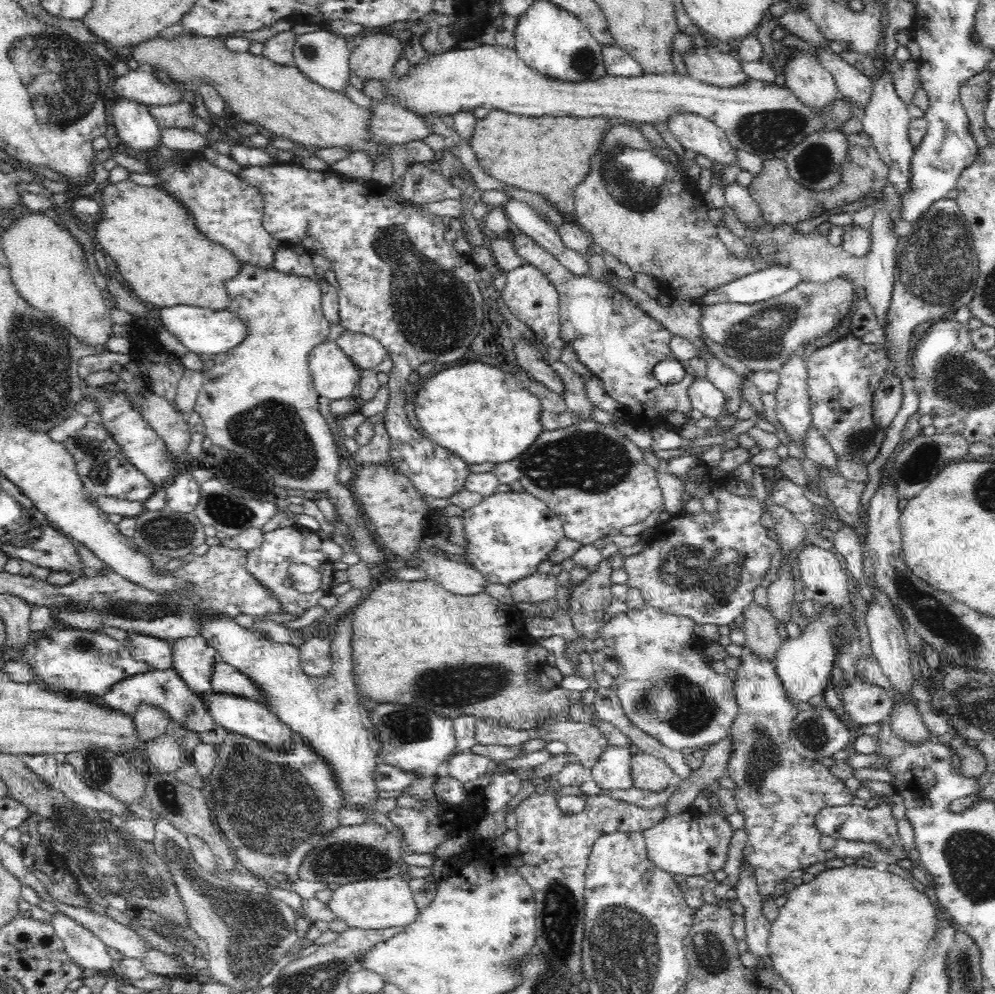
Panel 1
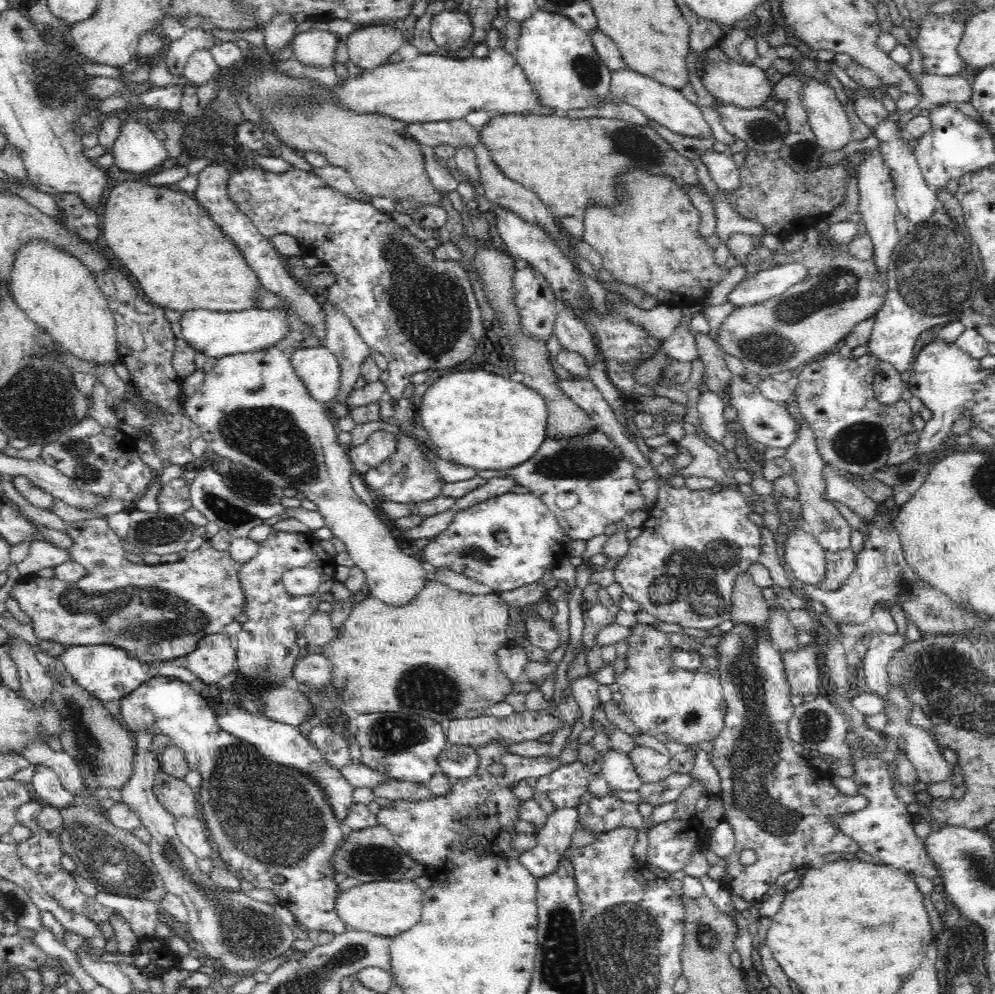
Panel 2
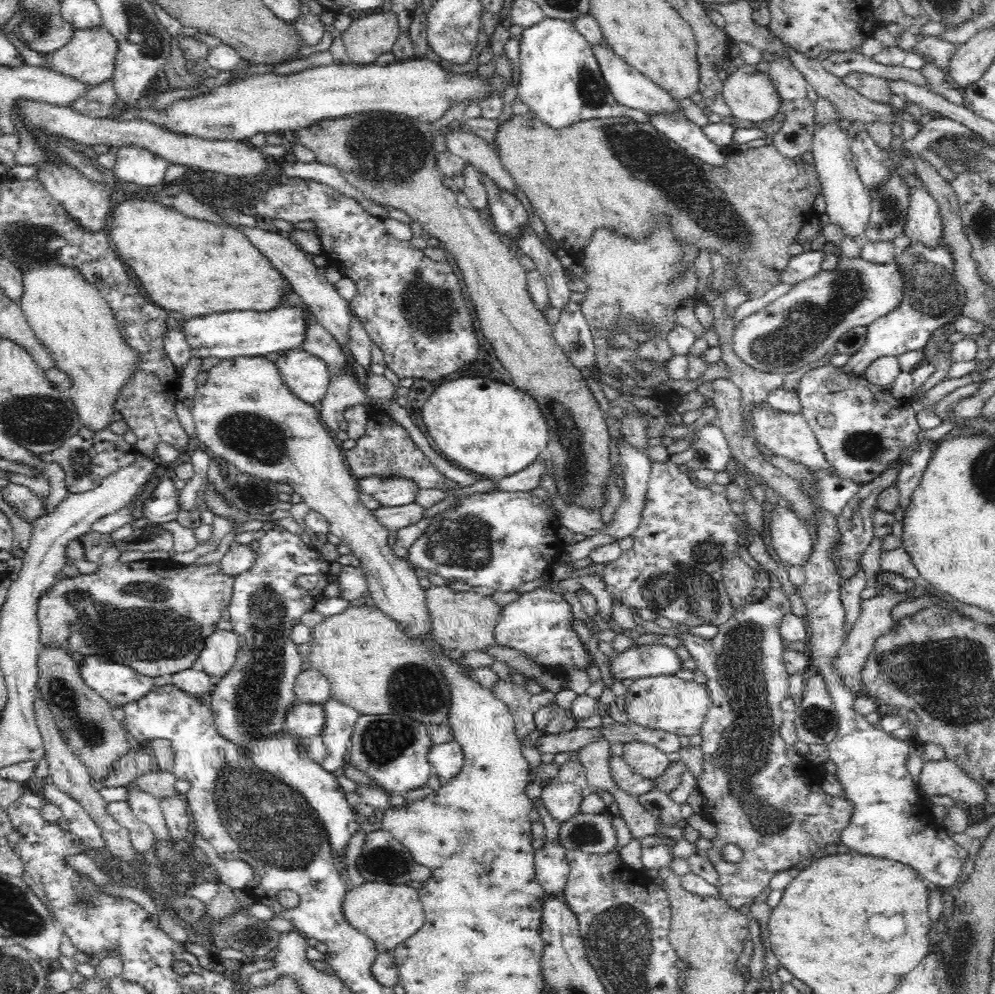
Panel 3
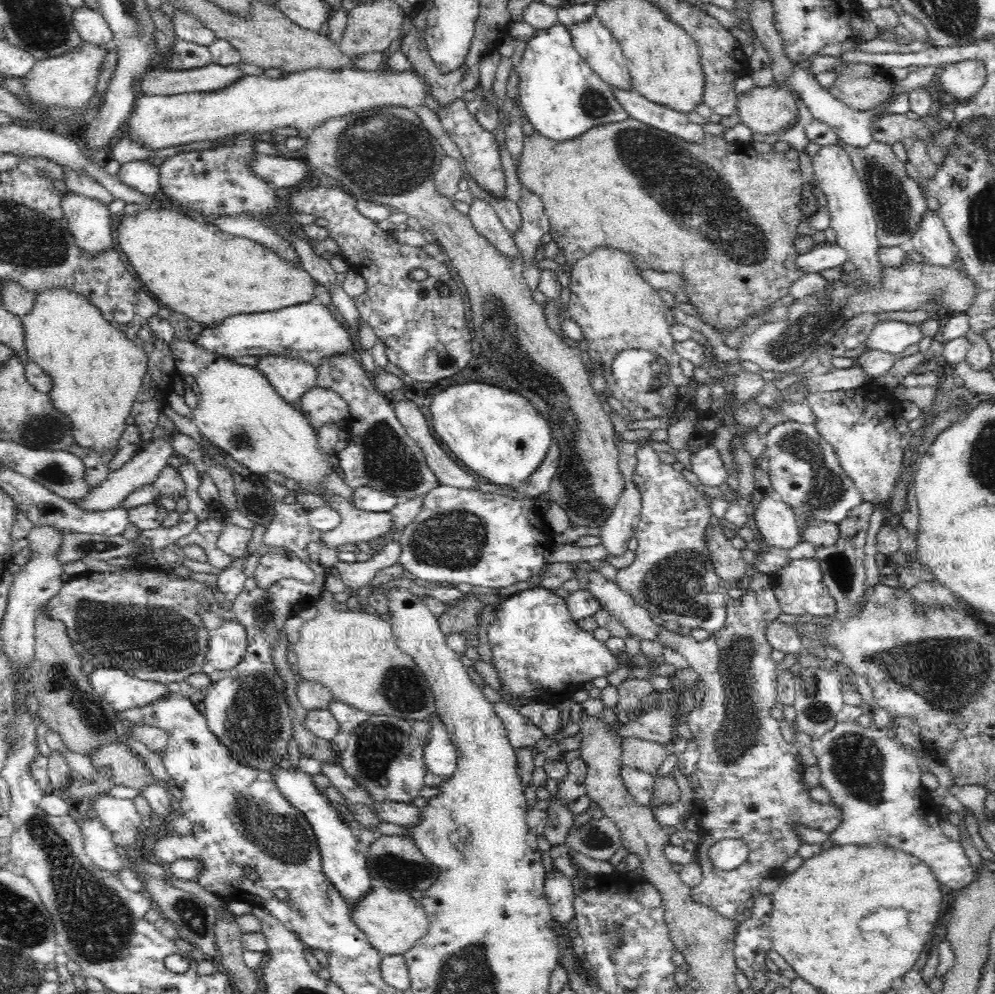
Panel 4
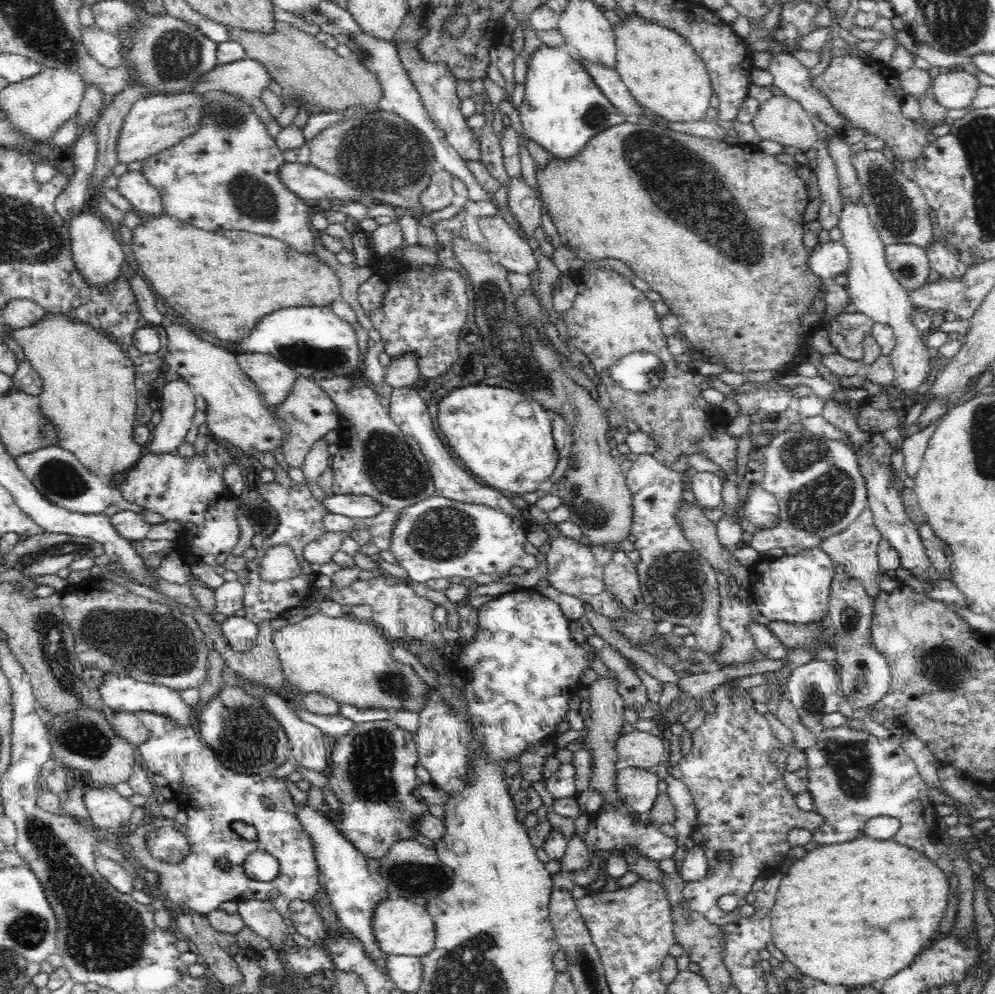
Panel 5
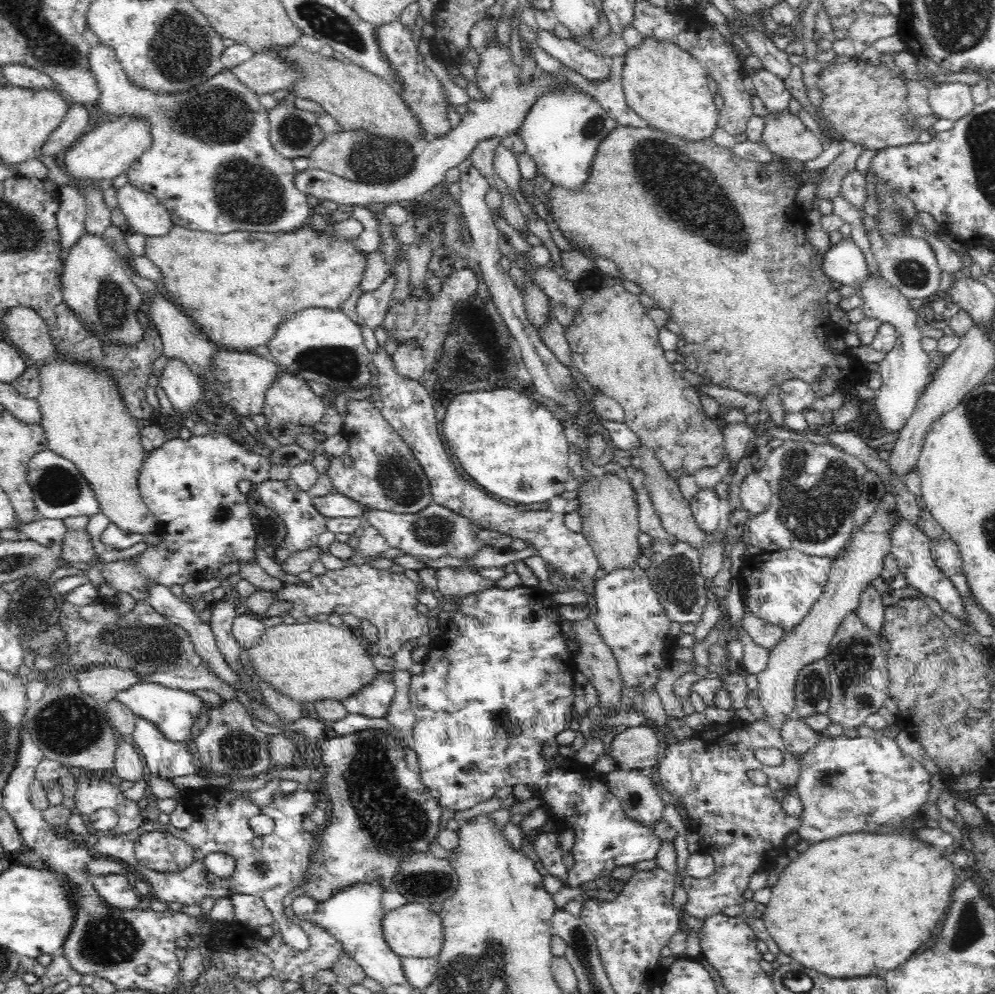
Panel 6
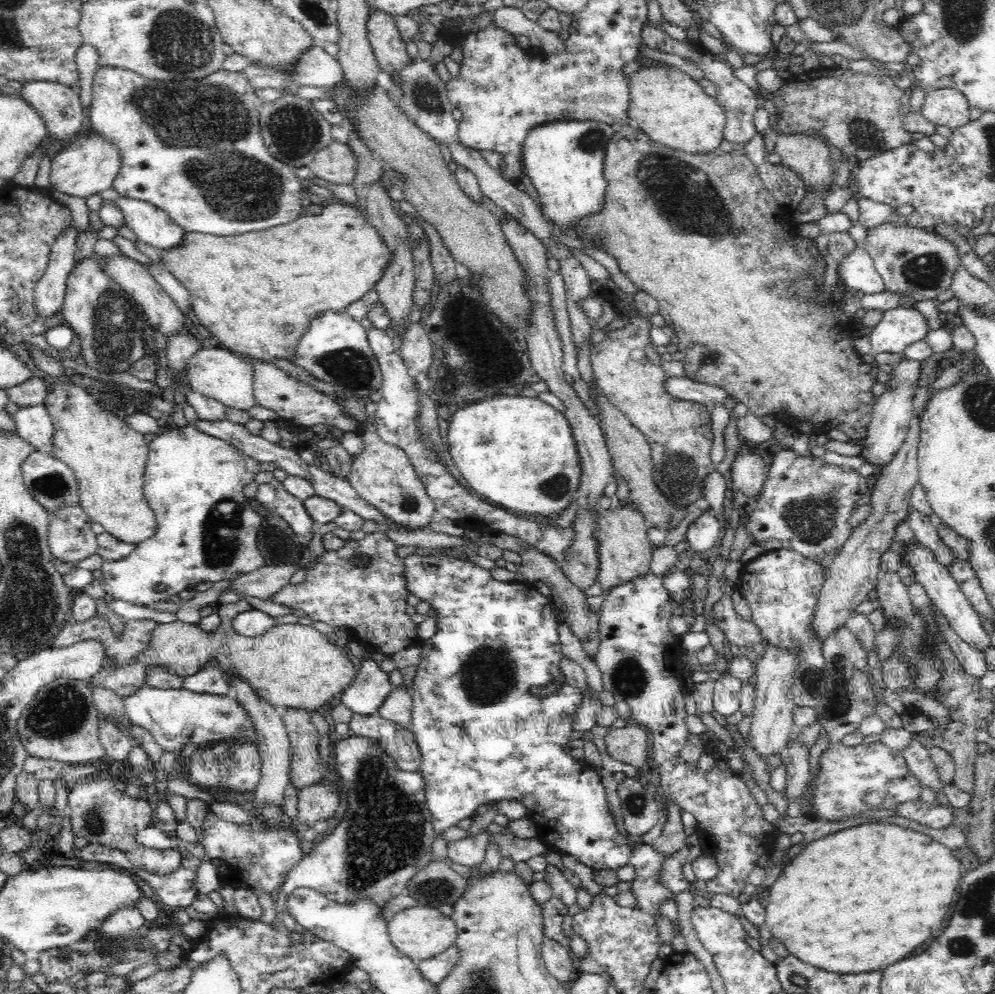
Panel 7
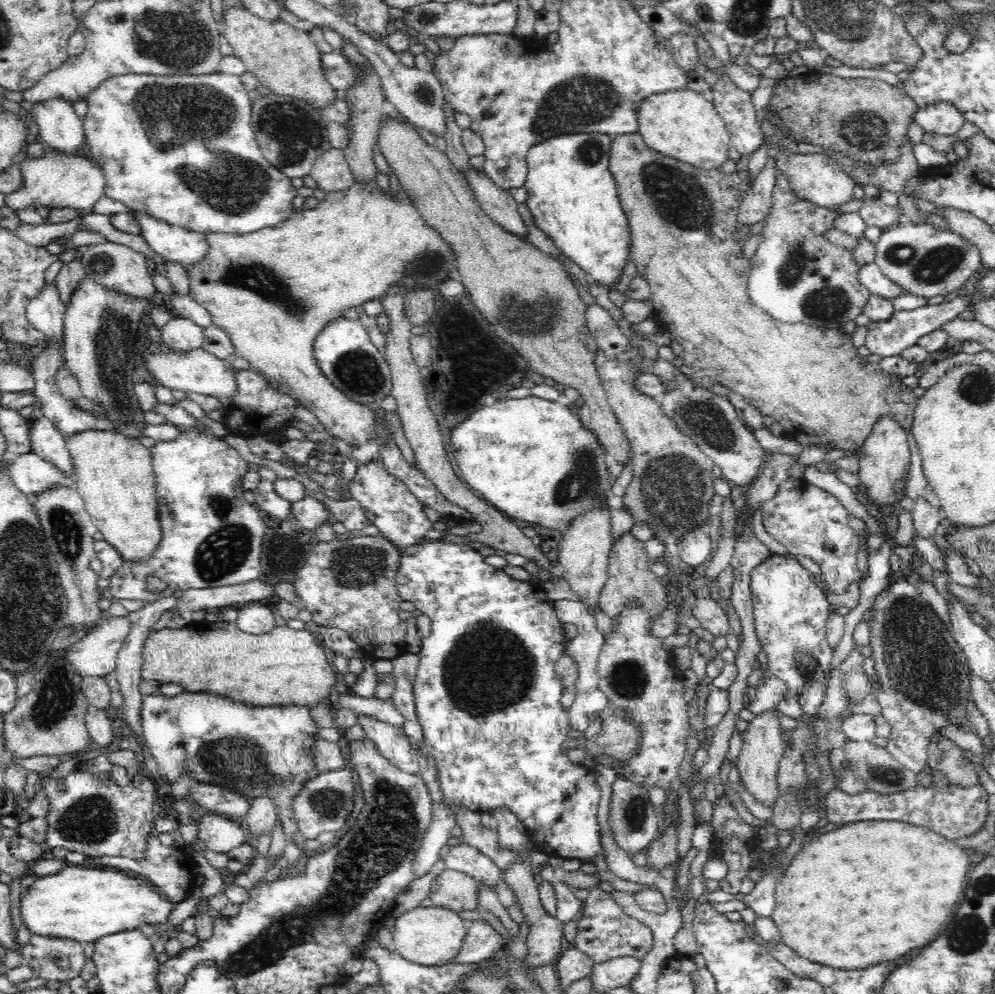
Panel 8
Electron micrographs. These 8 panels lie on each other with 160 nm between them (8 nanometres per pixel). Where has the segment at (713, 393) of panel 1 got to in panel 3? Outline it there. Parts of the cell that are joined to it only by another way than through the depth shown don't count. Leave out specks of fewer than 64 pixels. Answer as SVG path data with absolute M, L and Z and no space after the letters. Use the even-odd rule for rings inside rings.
M709 423L699 430L698 440L688 450L673 454L672 460L674 464L686 466L696 470L697 468L706 468L714 471L714 473L720 472L721 470L726 471L726 465L732 458L731 450L728 442L726 441L723 431L716 426L714 423Z

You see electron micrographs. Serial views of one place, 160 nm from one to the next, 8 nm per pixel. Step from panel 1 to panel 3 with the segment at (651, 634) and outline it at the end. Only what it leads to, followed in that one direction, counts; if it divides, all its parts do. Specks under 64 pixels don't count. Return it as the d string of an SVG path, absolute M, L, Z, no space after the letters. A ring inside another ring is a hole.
M660 675L634 679L624 696L625 711L629 722L664 730L676 736L700 734L710 706L710 693L703 679L684 680L676 675Z

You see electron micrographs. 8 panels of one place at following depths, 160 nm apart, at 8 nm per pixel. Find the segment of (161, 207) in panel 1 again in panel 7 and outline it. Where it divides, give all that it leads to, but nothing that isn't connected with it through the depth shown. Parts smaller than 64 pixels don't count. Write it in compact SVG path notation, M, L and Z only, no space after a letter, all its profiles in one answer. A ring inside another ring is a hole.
M336 199L325 203L319 215L312 215L312 213L305 211L288 224L273 226L266 230L221 237L187 232L178 246L170 250L158 250L158 254L160 254L160 260L165 269L182 282L190 292L190 302L194 314L200 324L209 330L210 336L214 336L224 346L224 349L230 350L238 356L246 356L270 364L274 364L276 359L287 359L292 362L299 338L309 329L310 321L326 311L345 312L349 304L356 303L366 292L376 286L378 279L382 276L382 271L391 259L390 249L382 240L381 234L366 220L361 208L358 208L356 204L348 205L348 203Z

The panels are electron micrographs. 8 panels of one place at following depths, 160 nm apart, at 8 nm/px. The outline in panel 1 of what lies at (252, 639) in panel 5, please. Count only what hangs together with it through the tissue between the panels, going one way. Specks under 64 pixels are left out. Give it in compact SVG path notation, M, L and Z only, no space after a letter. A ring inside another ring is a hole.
M201 635L194 638L178 638L172 648L172 669L174 669L180 678L188 685L188 688L194 693L203 697L210 696L213 693L211 678L213 666L217 660L221 660L218 651L206 644Z

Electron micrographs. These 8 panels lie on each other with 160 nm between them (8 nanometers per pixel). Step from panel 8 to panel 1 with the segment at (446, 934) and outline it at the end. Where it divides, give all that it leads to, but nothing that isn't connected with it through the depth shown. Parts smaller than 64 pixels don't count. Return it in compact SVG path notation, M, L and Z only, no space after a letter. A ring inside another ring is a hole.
M400 876L344 884L333 892L327 904L336 919L344 921L350 929L380 930L406 927L416 921L420 912L409 882Z

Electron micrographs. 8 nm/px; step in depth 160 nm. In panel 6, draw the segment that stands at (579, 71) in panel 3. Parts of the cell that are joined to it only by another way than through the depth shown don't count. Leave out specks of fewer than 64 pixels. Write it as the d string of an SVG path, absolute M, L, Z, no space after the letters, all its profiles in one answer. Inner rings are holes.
M554 77L553 86L540 95L524 117L517 130L526 146L526 152L539 172L548 180L548 186L560 185L568 190L581 187L589 175L589 166L594 162L596 150L618 123L594 97L576 87L564 77Z

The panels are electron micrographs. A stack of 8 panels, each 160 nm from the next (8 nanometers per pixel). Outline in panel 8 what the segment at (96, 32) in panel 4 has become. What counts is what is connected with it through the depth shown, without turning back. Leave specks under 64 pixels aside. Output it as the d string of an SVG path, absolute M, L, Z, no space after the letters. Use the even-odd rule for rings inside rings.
M214 72L214 74L174 74L170 76L155 77L151 74L121 74L107 78L97 89L87 96L88 112L83 118L85 132L86 152L96 159L96 162L106 177L104 195L124 203L128 208L140 213L160 219L172 226L187 228L192 232L202 234L248 234L257 230L266 229L284 222L295 211L292 200L298 194L298 189L292 185L286 174L278 167L270 164L262 153L252 128L252 100L249 90L242 84L241 78L233 74Z

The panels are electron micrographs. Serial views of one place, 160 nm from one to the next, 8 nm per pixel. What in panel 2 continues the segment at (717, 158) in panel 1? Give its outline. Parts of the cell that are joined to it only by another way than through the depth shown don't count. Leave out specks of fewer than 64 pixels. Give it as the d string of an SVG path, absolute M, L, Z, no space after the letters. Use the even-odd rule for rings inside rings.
M622 68L622 70L612 70L610 92L618 102L627 102L641 110L650 121L657 122L665 126L668 130L676 134L686 135L690 138L708 138L712 135L712 128L704 120L704 116L699 105L688 101L681 91L663 85L661 82L638 74L635 70Z

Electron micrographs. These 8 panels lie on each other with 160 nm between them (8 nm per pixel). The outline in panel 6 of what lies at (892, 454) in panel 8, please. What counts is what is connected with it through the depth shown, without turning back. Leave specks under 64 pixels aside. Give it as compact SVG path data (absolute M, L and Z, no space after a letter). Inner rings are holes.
M871 273L867 274L867 279L859 286L856 292L861 298L861 308L868 318L875 318L880 322L891 324L897 331L895 338L896 346L890 350L882 362L879 363L878 373L882 375L883 383L879 390L875 392L878 421L884 431L888 433L898 433L906 426L910 416L916 410L916 404L920 396L924 393L926 386L930 385L933 370L930 367L930 358L922 349L922 332L918 327L918 317L922 314L910 305L910 299L902 292L890 285L882 275L874 278Z

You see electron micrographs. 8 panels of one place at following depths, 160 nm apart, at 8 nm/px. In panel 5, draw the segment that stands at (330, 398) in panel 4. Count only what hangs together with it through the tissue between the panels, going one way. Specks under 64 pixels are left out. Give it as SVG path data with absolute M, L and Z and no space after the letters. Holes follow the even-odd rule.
M299 376L286 400L280 405L273 406L273 410L283 422L283 430L287 432L281 451L291 467L300 468L312 445L328 432L340 428L339 411L335 403L313 379L304 376Z

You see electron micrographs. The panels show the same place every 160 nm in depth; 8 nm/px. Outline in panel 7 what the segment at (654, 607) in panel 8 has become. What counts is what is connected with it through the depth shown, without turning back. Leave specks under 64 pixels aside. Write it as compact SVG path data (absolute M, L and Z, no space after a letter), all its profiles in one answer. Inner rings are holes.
M616 495L612 496L611 501L612 507L599 514L595 530L595 539L598 543L598 581L602 588L602 594L634 577L650 573L652 552L655 547L648 540L646 532L650 525L647 524L642 512L631 502L620 504Z

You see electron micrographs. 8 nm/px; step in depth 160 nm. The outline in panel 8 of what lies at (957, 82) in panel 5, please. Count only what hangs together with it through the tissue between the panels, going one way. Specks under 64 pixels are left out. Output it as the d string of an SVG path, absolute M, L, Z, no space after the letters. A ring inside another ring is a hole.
M946 101L933 102L925 107L918 106L913 118L926 133L936 133L945 137L952 137L966 122L959 111Z

